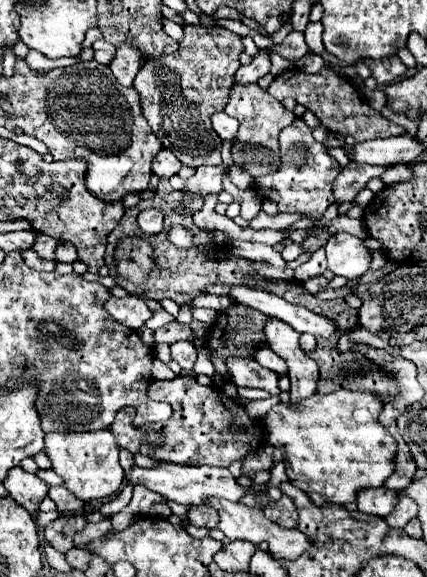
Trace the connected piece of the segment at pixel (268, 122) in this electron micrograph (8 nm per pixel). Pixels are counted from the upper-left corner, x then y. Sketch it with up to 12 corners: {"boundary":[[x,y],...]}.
{"boundary":[[233,85],[231,147],[251,177],[277,171],[295,113],[259,85]]}

